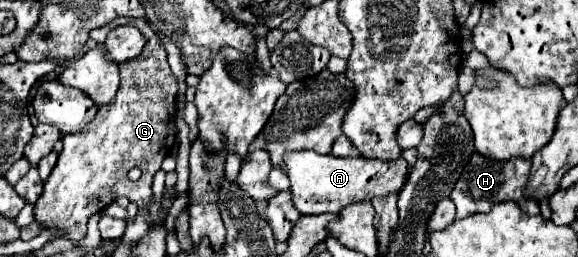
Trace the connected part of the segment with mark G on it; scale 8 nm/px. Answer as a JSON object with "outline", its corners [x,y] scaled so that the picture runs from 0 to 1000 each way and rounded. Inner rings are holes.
{"outline":[[[206,62],[189,93],[159,117],[156,144],[178,167],[192,113],[221,93],[239,105],[253,144],[242,222],[208,245],[208,346],[201,385],[176,409],[166,463],[138,518],[118,518],[107,533],[111,580],[100,603],[93,665],[76,712],[76,751],[62,782],[62,860],[76,883],[114,891],[114,930],[125,938],[149,914],[156,837],[201,782],[208,759],[218,759],[225,782],[239,790],[239,805],[256,798],[263,774],[263,689],[304,549],[301,440],[308,331],[266,113],[247,70]],[[228,650],[246,665],[239,704],[221,696],[221,665]]]}

